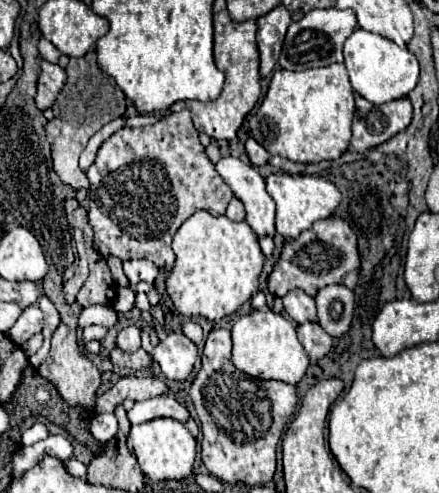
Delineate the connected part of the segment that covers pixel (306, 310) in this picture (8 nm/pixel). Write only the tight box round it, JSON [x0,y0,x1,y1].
[283,290,317,324]

